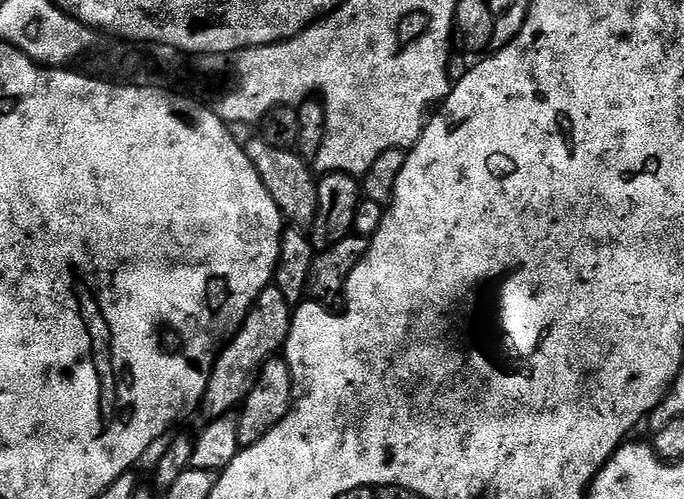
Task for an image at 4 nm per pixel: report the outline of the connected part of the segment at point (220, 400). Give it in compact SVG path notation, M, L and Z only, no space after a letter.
M269 286L260 291L236 335L221 347L217 355L202 401L205 421L235 413L244 403L244 399L256 385L264 363L275 357L287 342L293 311L293 305L282 298L282 290Z

